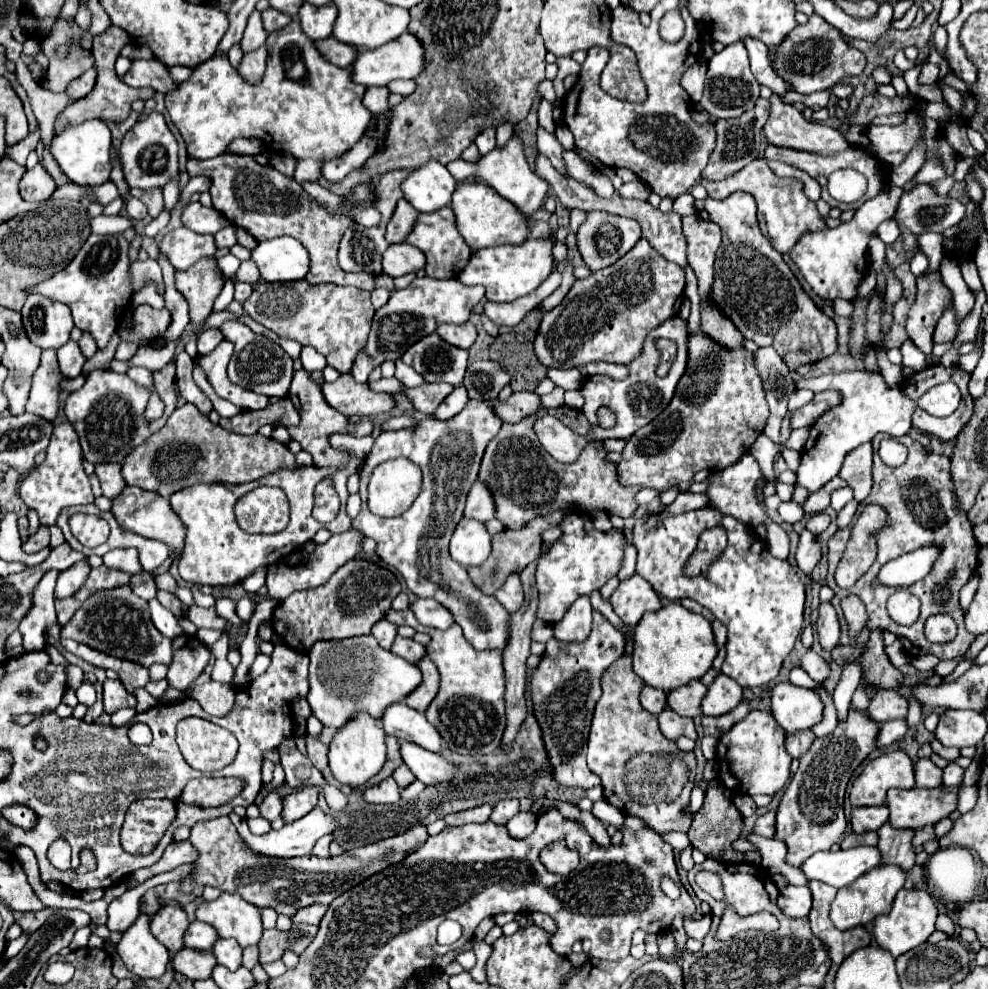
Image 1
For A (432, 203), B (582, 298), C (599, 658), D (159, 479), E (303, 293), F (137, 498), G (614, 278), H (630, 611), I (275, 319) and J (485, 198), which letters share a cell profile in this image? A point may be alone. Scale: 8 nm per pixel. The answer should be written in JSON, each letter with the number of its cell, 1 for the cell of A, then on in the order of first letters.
{"A":1,"B":2,"C":3,"D":4,"E":5,"F":6,"G":2,"H":7,"I":5,"J":8}

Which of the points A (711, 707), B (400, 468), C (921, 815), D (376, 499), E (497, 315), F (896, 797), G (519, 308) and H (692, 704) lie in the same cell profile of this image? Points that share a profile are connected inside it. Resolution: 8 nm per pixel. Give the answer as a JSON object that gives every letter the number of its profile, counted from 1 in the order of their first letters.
{"A":1,"B":2,"C":3,"D":2,"E":4,"F":3,"G":4,"H":5}

